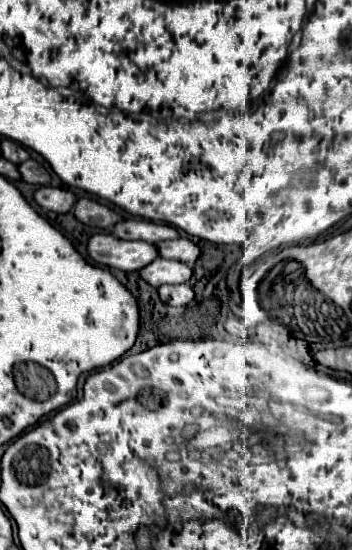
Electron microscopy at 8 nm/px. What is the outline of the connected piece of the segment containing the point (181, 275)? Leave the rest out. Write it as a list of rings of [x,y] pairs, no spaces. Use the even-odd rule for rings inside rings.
[[[157,257],[153,263],[143,267],[139,273],[149,285],[161,287],[165,283],[187,283],[193,275],[193,269],[185,263],[177,263],[173,259]]]

